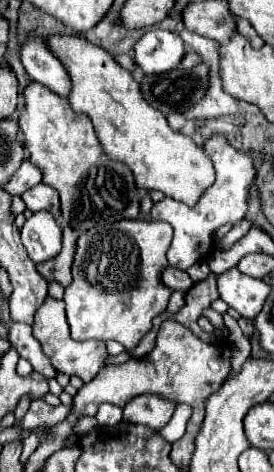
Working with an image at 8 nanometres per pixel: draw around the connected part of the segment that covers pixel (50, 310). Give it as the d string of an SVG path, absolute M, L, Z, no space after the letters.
M51 296L45 298L43 306L35 312L35 322L33 322L33 336L39 340L41 350L45 356L51 358L51 364L57 372L63 372L67 376L79 376L83 382L89 382L95 378L95 374L101 370L101 364L107 356L105 342L101 340L85 340L85 342L73 342L69 334L69 324L65 318L65 302L55 300Z

